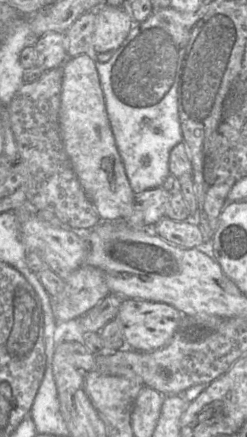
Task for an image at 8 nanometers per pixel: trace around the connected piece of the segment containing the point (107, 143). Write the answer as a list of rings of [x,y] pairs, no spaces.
[[[87,54],[68,57],[64,64],[59,129],[72,168],[103,221],[124,220],[135,193],[126,176],[106,111],[94,60]]]

